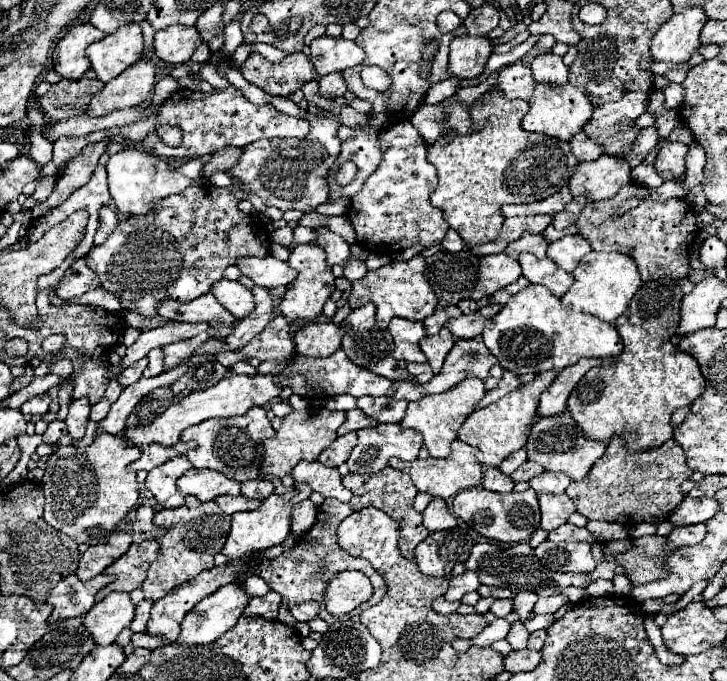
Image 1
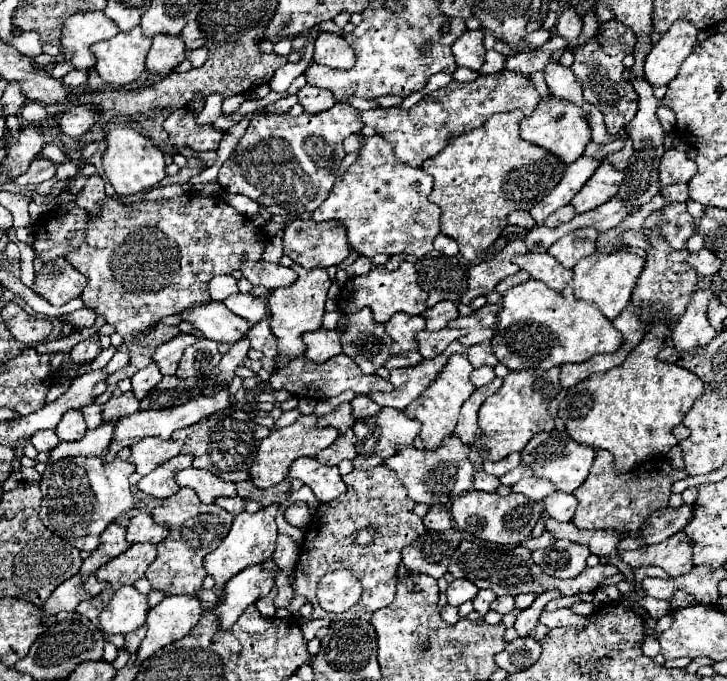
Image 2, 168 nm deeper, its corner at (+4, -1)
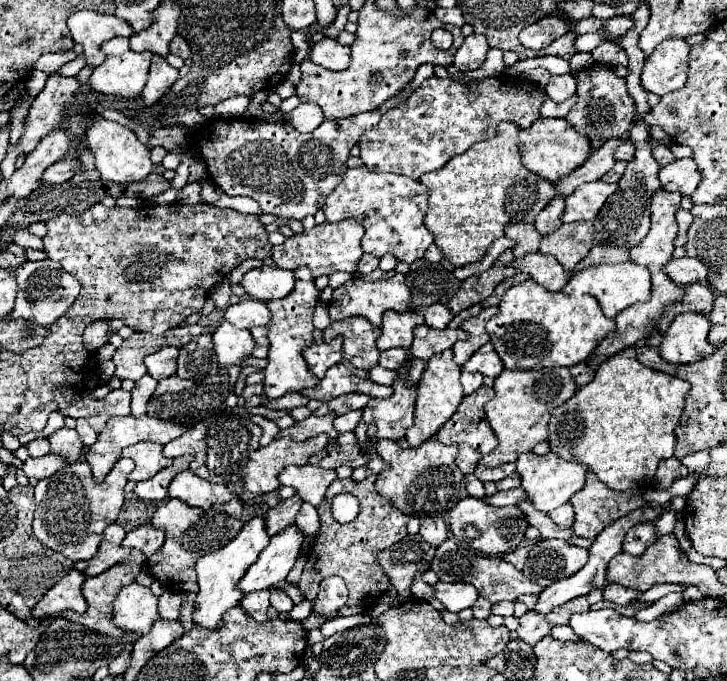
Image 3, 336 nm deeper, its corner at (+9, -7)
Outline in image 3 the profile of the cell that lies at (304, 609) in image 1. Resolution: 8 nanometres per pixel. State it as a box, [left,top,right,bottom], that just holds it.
[271,590,293,612]

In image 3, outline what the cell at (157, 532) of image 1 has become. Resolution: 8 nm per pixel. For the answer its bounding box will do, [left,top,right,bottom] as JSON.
[123,524,165,558]

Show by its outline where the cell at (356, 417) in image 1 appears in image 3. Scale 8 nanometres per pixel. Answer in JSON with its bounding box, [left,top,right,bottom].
[279,412,337,440]

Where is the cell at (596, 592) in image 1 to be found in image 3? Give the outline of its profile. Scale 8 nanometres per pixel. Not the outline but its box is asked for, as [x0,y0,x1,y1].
[603,584,639,606]

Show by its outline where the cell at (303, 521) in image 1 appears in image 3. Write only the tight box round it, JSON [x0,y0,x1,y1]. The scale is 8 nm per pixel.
[265,494,303,536]

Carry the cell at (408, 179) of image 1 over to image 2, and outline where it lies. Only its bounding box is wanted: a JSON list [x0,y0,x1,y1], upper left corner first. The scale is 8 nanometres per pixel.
[312,136,440,256]

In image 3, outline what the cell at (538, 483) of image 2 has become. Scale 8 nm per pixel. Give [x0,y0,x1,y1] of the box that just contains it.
[483,488,527,506]

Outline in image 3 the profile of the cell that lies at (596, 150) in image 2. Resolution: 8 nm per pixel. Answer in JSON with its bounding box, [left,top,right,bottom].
[615,142,635,162]

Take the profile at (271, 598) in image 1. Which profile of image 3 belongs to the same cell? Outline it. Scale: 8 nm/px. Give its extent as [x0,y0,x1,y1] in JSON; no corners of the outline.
[241,590,269,622]

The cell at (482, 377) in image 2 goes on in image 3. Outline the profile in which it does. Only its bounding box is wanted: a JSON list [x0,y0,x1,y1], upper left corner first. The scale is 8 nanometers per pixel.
[461,372,483,394]

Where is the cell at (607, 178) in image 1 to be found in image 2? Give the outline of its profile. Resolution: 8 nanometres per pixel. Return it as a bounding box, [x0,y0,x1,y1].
[570,162,624,214]

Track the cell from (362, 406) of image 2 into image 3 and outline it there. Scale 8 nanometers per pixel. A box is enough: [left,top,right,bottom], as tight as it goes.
[333,410,361,434]

